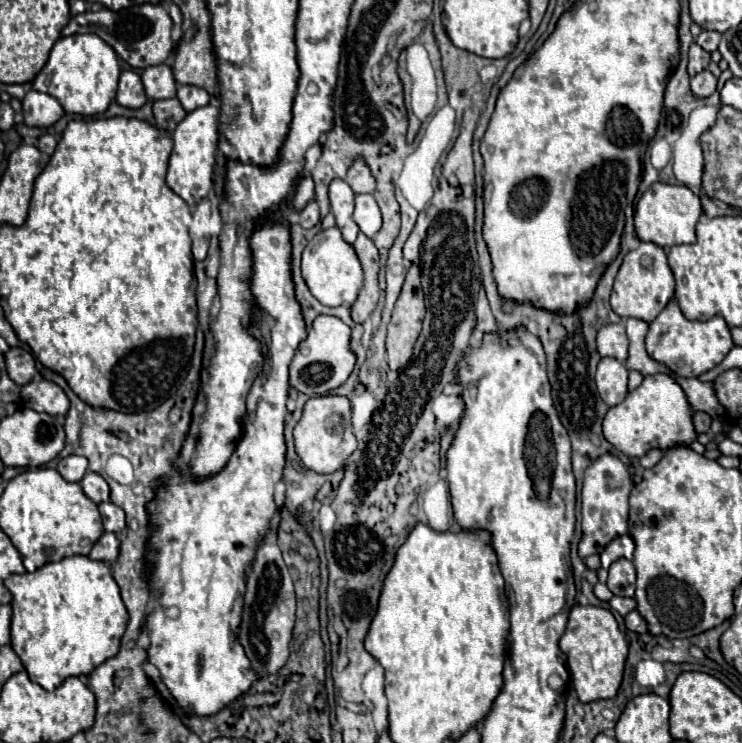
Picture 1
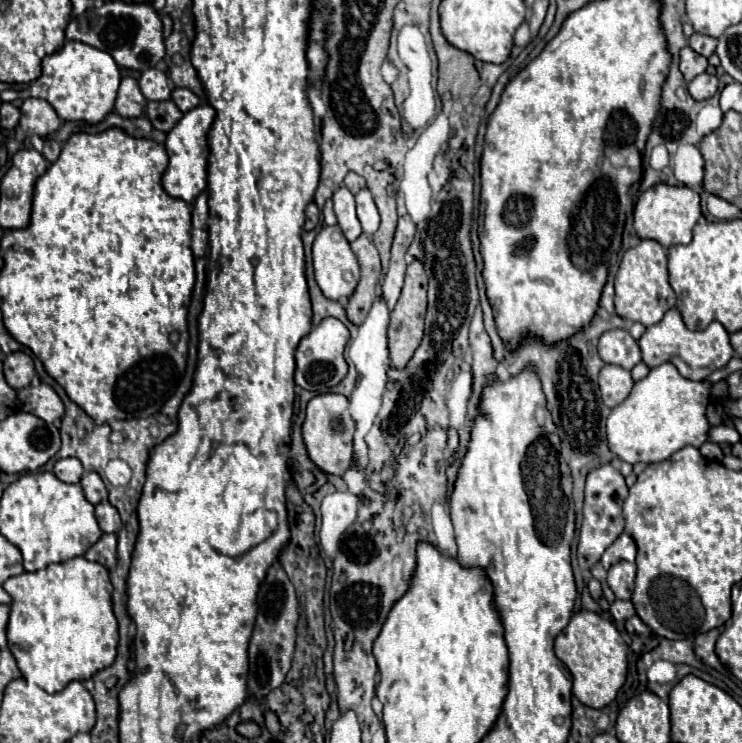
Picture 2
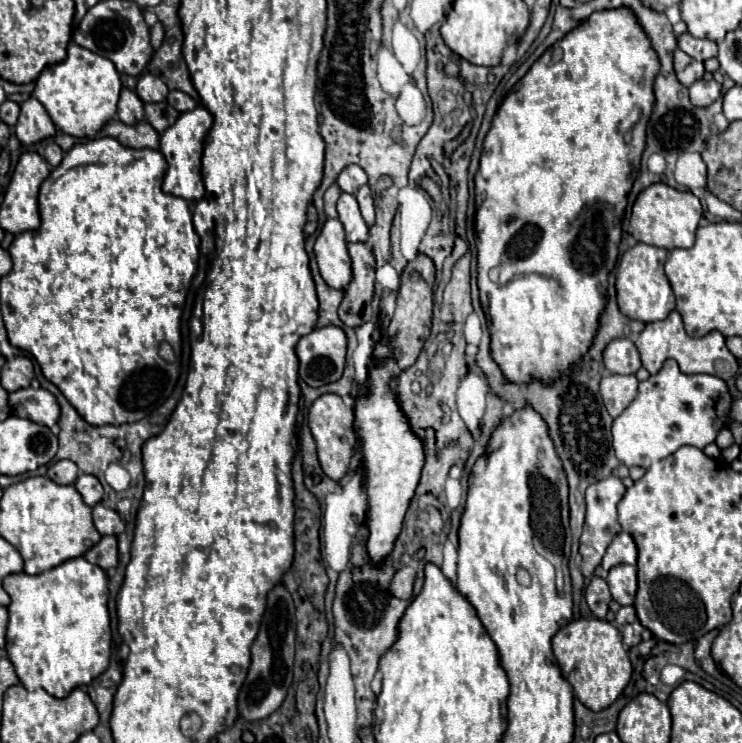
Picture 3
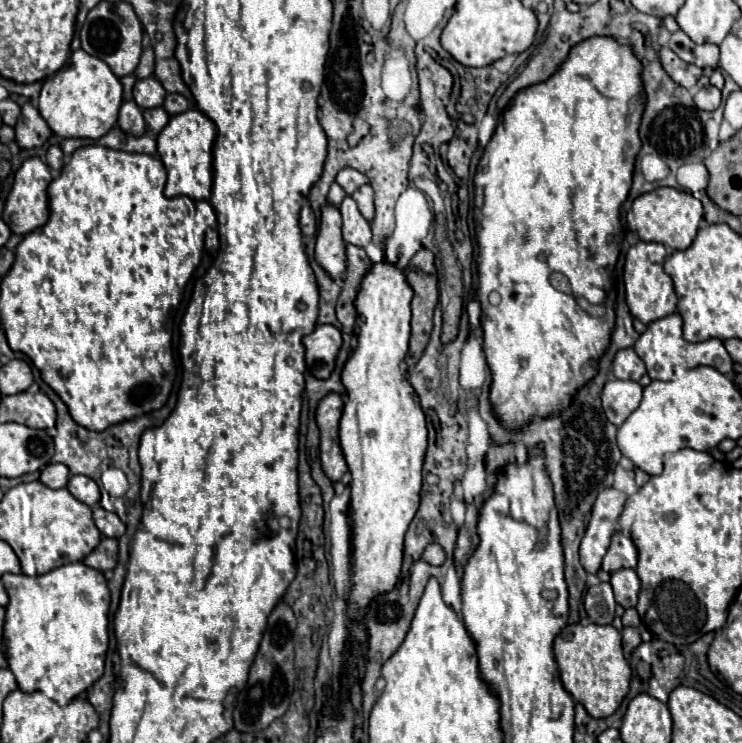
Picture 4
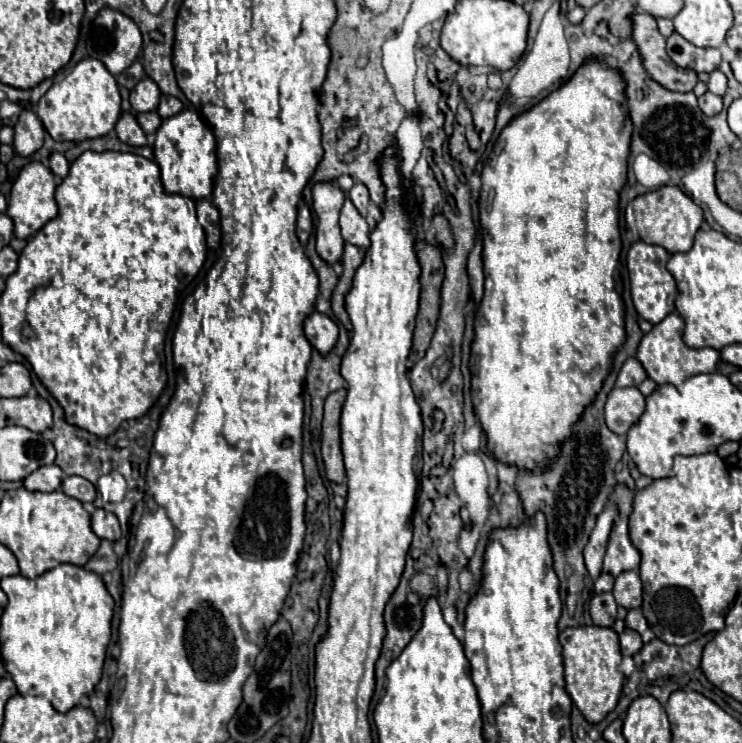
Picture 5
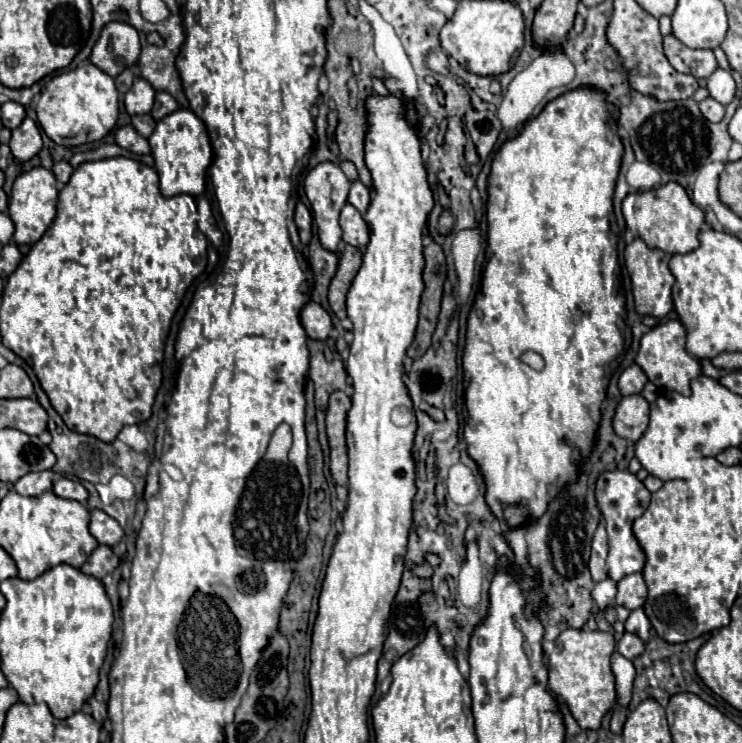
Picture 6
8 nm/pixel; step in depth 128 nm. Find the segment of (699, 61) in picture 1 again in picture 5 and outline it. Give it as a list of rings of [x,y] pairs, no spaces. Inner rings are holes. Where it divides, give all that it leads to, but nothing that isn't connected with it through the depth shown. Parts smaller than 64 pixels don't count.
[[[634,10],[628,16],[632,24],[632,42],[636,44],[636,50],[640,54],[644,70],[650,74],[652,80],[656,80],[662,88],[668,88],[672,92],[692,92],[698,78],[696,72],[688,68],[676,66],[670,56],[666,54],[666,38],[658,32],[656,18]]]

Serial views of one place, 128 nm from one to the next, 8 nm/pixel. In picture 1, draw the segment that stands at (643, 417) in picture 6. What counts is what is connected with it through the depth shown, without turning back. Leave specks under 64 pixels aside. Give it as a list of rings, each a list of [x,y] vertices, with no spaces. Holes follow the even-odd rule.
[[[602,358],[596,372],[596,386],[608,406],[620,404],[628,394],[628,368],[614,358]]]

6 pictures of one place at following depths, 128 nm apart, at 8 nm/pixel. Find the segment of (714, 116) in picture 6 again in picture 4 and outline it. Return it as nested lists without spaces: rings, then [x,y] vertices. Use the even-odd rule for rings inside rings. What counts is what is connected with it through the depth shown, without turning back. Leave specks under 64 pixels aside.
[[[706,86],[702,90],[696,90],[694,92],[694,104],[700,108],[700,110],[716,110],[720,106],[720,90],[716,86]]]

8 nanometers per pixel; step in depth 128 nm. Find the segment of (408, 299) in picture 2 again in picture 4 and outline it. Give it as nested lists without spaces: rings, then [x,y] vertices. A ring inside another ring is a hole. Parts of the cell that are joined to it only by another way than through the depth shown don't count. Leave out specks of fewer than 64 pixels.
[[[426,248],[418,250],[410,264],[406,266],[406,278],[410,286],[414,288],[414,300],[412,300],[412,336],[410,336],[410,356],[414,360],[420,360],[428,340],[430,340],[430,330],[432,330],[432,314],[438,304],[438,282],[434,278],[434,254]]]

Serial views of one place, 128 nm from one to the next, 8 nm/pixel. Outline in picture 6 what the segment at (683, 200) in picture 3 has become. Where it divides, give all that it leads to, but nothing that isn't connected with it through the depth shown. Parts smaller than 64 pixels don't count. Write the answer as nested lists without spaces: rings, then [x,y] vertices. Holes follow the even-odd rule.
[[[668,182],[648,192],[627,195],[622,202],[622,213],[627,229],[636,238],[644,240],[650,248],[660,248],[668,254],[686,254],[698,248],[698,232],[704,224],[704,212],[676,182]]]

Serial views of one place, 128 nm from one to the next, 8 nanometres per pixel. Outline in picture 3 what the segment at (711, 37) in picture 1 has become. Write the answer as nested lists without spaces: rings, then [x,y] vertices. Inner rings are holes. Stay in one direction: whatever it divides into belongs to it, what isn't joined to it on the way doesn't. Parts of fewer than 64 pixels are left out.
[[[688,32],[678,36],[678,48],[680,48],[684,54],[688,54],[688,56],[692,56],[694,60],[700,60],[700,62],[704,62],[704,60],[708,60],[708,58],[714,58],[716,52],[718,52],[716,42],[692,38]]]

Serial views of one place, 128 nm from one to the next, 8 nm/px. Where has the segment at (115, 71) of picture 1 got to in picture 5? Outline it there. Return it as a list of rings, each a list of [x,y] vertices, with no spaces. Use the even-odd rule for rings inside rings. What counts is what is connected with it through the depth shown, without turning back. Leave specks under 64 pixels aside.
[[[84,58],[72,72],[52,84],[52,88],[40,98],[36,114],[48,134],[58,142],[82,142],[106,136],[114,130],[120,118],[120,90],[116,78],[100,60]]]

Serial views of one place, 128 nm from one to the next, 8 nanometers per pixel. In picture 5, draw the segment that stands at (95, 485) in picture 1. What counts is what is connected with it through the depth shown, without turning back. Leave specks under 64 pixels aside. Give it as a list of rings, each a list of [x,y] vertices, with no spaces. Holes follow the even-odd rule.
[[[68,476],[68,478],[64,478],[60,490],[64,494],[80,500],[80,502],[92,502],[96,498],[96,488],[88,480],[84,480],[80,476]]]

